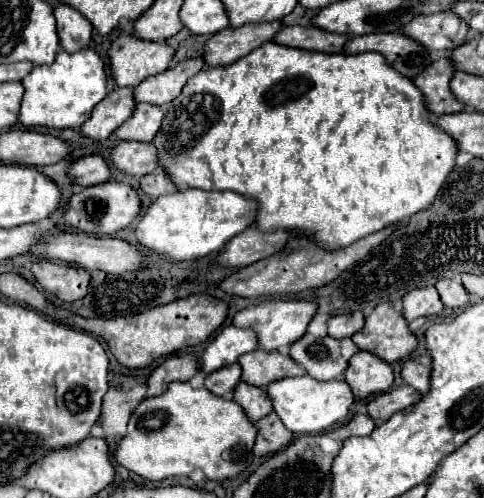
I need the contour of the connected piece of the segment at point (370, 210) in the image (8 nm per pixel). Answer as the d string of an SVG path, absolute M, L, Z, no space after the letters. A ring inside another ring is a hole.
M266 42L260 48L252 50L248 56L228 64L228 66L206 66L198 72L176 100L168 104L168 112L164 116L162 128L154 138L154 146L158 148L160 164L170 174L180 190L184 188L202 188L202 190L234 190L238 194L246 194L258 200L258 228L292 228L298 234L314 234L316 244L326 248L342 248L360 240L372 232L378 232L394 222L402 222L404 218L426 210L436 192L442 188L446 176L452 172L458 146L456 140L436 126L432 112L424 104L424 94L416 88L416 84L402 76L398 70L390 68L386 58L380 52L368 54L324 54L324 52L304 52L298 48L288 48L282 44Z

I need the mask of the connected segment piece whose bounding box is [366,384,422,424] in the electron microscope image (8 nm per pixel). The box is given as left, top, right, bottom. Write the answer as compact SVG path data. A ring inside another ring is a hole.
M402 384L400 388L378 394L374 400L370 400L366 404L366 412L368 412L368 416L372 416L372 420L376 424L380 424L380 422L386 422L392 414L416 404L416 400L420 400L420 396L422 394L416 392L412 386Z

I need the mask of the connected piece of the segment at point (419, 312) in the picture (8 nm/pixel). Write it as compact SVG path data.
M428 286L428 288L418 288L418 290L410 290L402 296L402 304L404 304L404 318L408 322L412 322L414 318L418 316L432 316L432 314L438 314L444 304L436 292L434 286Z

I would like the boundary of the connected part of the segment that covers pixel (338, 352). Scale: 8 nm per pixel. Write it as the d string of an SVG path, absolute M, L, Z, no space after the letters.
M304 334L300 340L296 340L288 356L302 364L302 368L316 380L332 380L340 378L344 370L348 368L348 360L358 352L356 344L350 338L316 338L312 334Z

